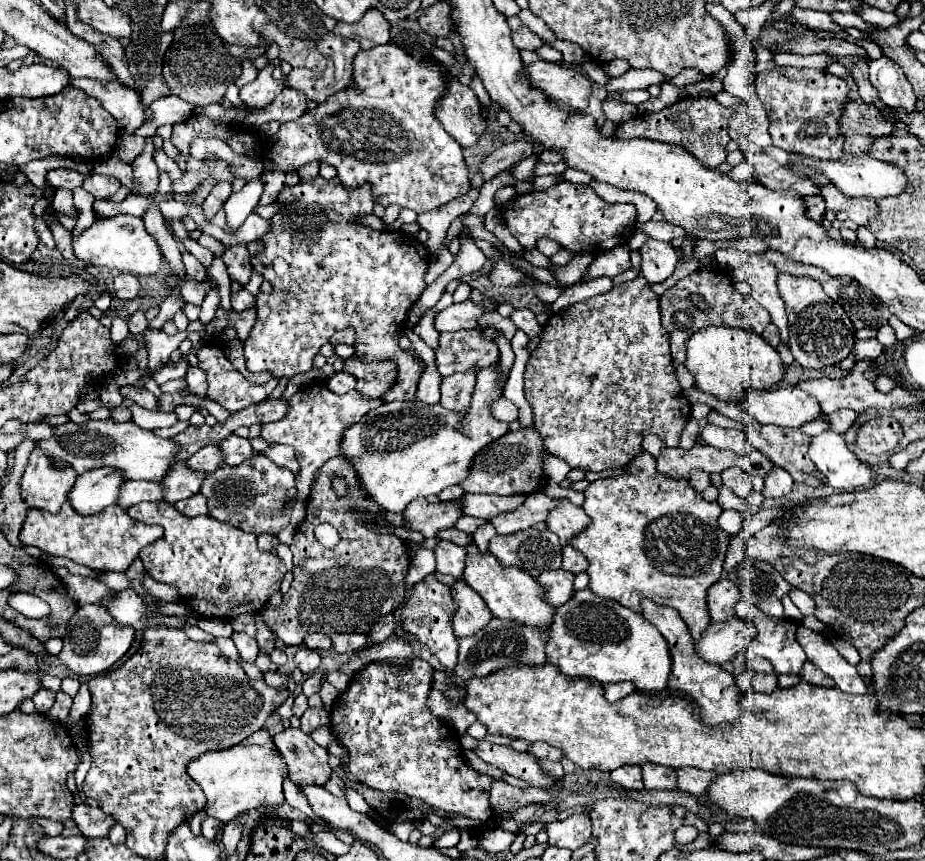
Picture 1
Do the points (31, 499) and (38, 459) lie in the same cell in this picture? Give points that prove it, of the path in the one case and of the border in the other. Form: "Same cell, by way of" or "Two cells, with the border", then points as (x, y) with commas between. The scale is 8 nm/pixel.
Same cell, by way of (41, 471)

